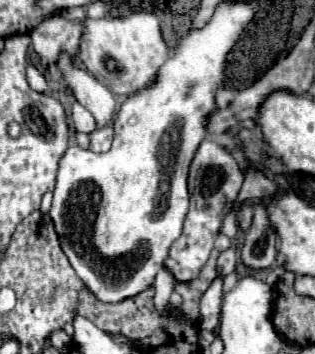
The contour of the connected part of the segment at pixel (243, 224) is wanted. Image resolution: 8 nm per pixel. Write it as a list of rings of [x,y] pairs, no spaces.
[[[243,203],[243,205],[241,205],[241,209],[239,209],[239,213],[237,213],[239,229],[241,229],[241,231],[247,231],[247,229],[249,229],[249,225],[251,225],[251,219],[253,219],[253,209],[251,209],[251,205]]]

